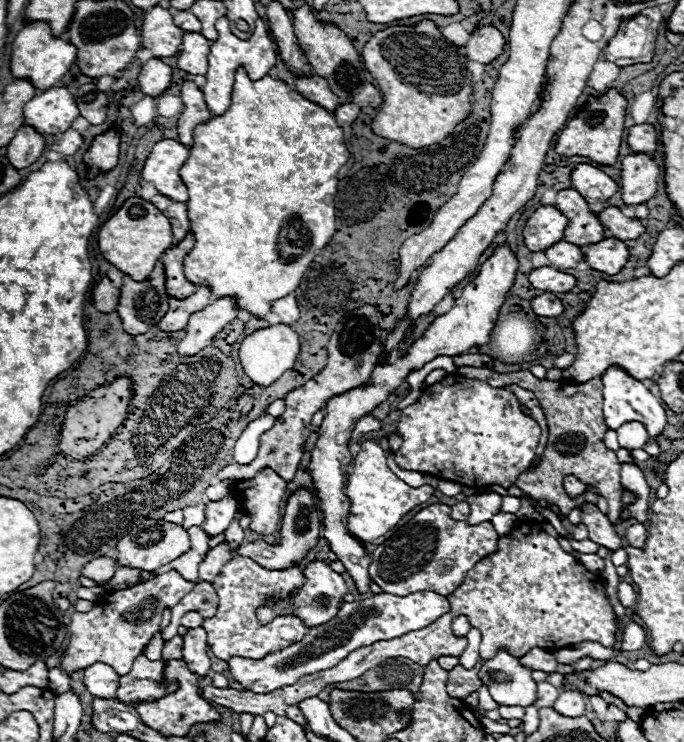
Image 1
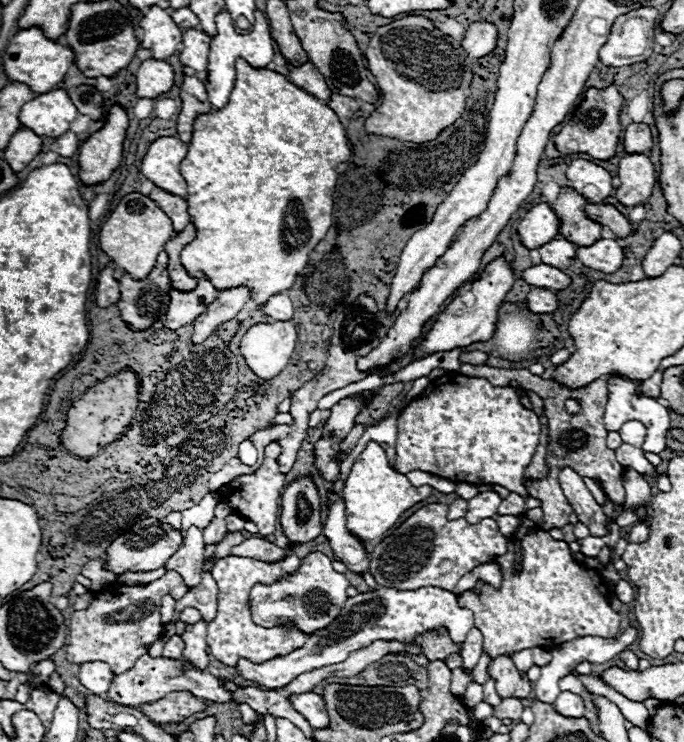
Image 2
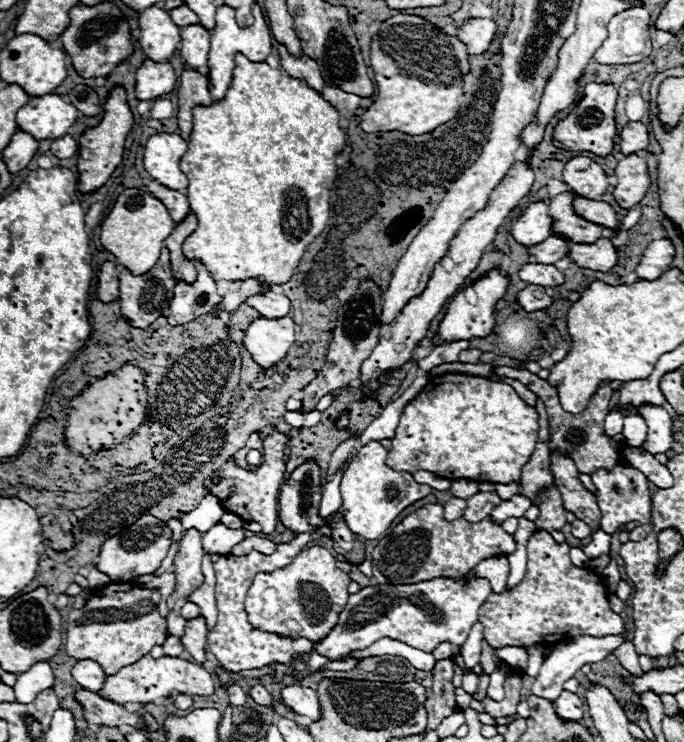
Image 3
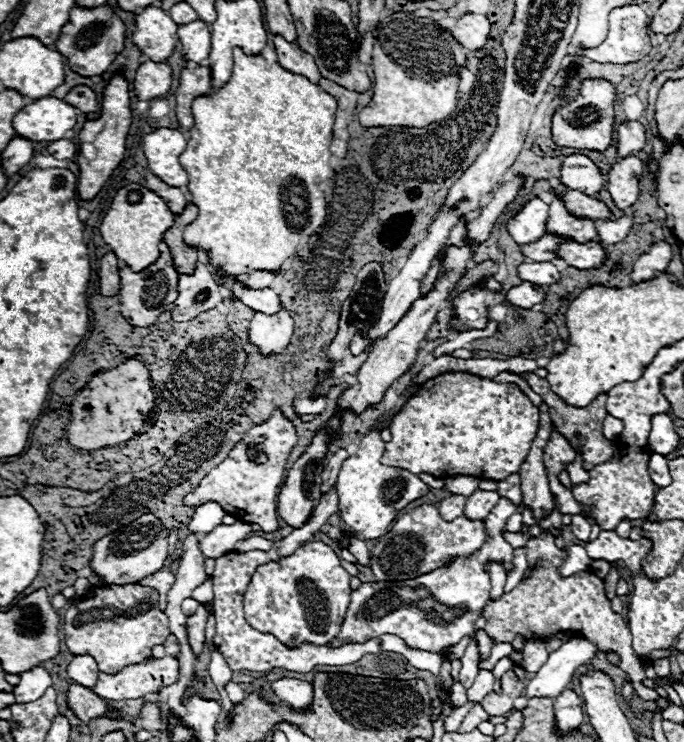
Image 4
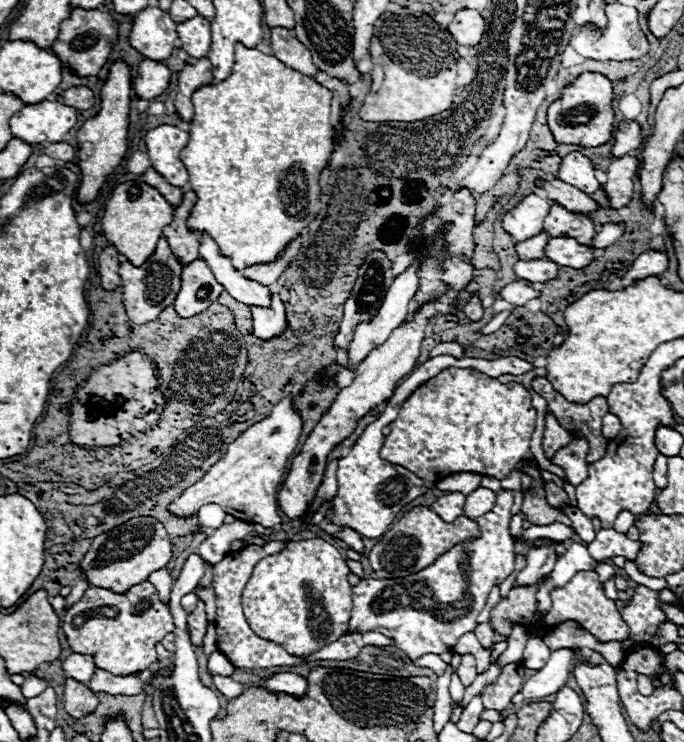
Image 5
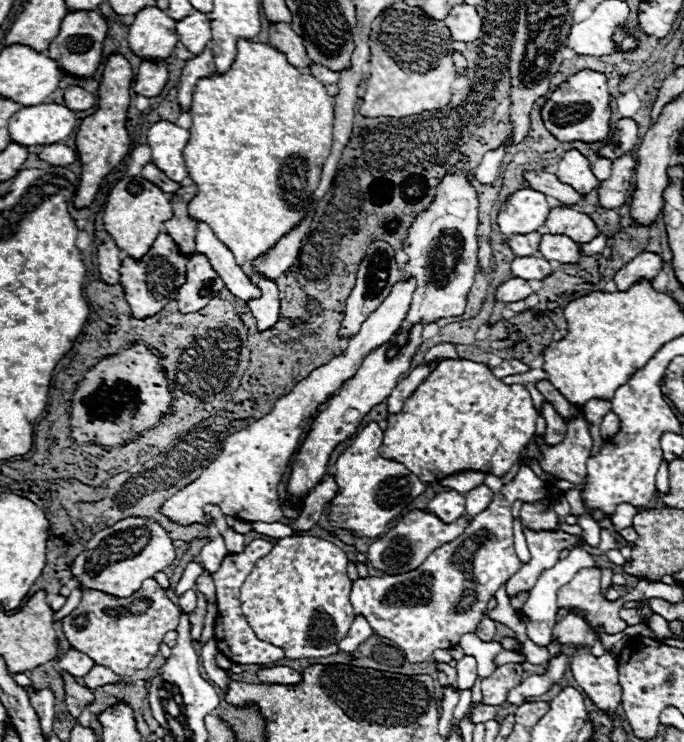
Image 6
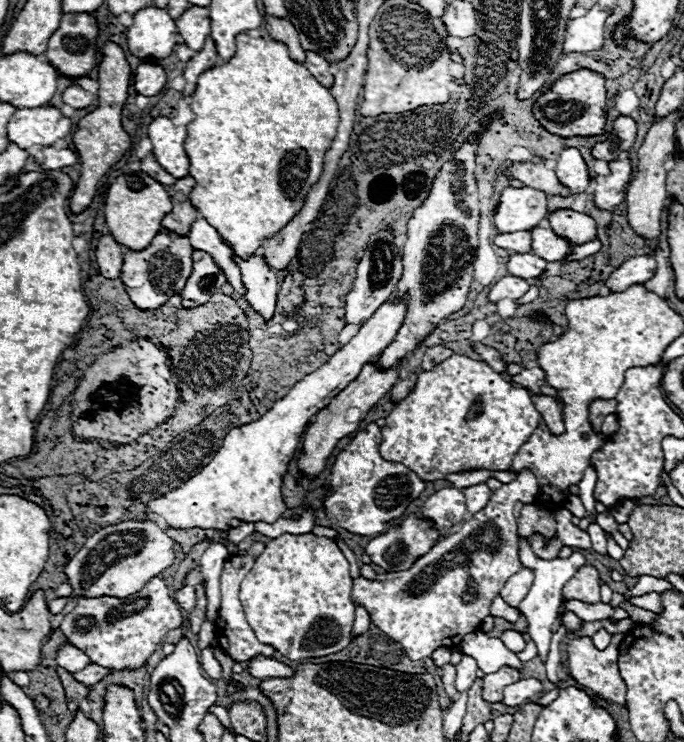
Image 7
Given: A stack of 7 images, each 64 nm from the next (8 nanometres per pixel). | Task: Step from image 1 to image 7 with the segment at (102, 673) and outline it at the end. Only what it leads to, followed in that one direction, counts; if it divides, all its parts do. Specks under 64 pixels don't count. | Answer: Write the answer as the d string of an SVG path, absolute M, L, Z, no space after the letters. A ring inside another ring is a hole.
M64 644L56 650L56 664L72 674L76 670L82 670L86 664L90 664L90 660L84 656L82 650L74 648L72 644Z

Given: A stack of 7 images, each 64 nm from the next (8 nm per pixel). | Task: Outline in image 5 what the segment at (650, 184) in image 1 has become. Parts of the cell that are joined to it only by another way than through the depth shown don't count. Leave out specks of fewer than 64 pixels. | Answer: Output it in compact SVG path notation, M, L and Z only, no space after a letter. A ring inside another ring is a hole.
M622 156L608 166L608 182L604 184L604 192L610 200L610 208L624 208L630 202L634 190L632 178L638 172L638 164L638 158Z

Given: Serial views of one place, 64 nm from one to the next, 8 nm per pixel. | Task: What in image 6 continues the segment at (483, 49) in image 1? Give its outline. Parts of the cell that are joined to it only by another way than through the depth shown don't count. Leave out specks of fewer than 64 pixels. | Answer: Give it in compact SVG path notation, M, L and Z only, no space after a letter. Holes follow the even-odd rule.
M456 4L444 22L446 22L448 30L452 32L452 38L460 40L460 42L476 40L482 32L482 20L480 20L476 8L468 6L468 4Z

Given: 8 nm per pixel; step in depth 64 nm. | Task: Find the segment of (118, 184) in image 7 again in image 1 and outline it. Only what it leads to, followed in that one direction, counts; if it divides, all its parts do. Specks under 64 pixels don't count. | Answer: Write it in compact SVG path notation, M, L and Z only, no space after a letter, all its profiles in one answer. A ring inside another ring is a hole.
M138 196L128 198L122 208L98 232L98 246L104 258L138 282L150 276L164 250L170 248L172 240L174 236L170 220L152 202Z

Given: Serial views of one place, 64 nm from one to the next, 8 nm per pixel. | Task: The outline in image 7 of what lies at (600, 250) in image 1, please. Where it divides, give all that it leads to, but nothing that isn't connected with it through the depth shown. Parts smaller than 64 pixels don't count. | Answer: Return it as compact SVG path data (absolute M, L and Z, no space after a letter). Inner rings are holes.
M536 226L530 230L530 234L532 234L532 252L542 256L546 262L562 260L572 250L572 246L560 236L556 236L550 228Z

